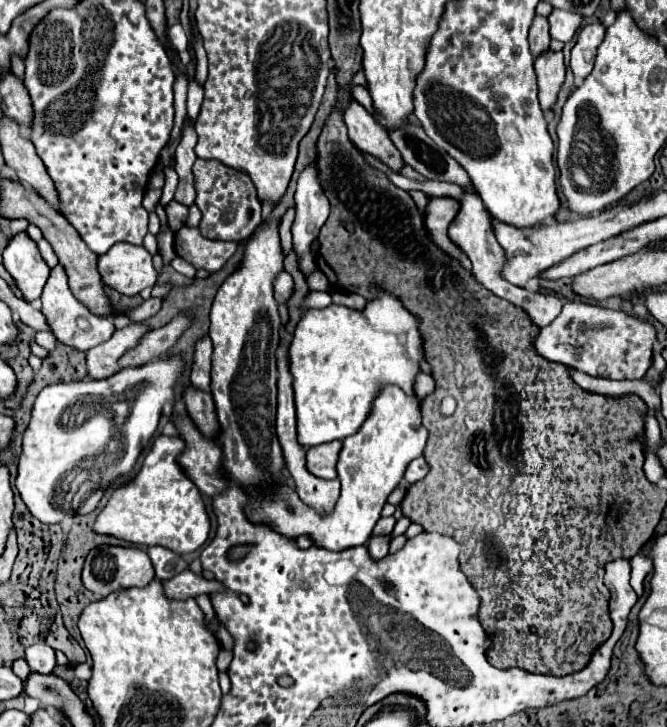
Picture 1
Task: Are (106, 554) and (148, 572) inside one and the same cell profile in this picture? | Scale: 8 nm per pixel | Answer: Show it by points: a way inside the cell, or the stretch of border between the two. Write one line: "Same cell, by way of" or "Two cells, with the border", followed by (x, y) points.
Same cell, by way of (111, 550)

